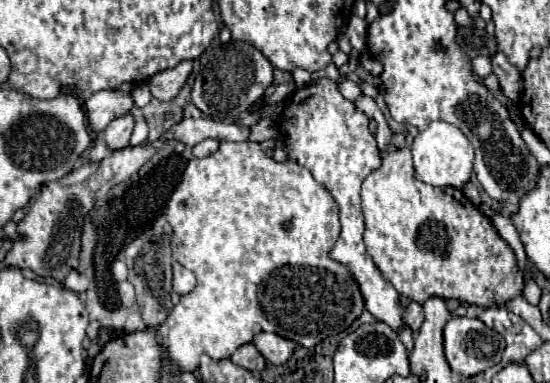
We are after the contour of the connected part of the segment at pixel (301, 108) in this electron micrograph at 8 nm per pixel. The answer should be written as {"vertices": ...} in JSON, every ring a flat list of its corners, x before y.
{"vertices":[[318,79,292,95,290,105,282,117,282,135,284,139,278,141,278,147,286,147,290,159,310,169,314,179,320,181,326,189,330,189,332,197,340,207,342,231,340,239,330,251,330,257,352,271,364,295,366,309,394,331,402,329,404,307,400,305,400,295,392,287,392,283,388,283,384,275,380,275,380,269,368,255,366,245,362,241,364,217,360,205,360,185,370,171,380,167,376,139,368,131,368,117,340,95,336,81]]}

